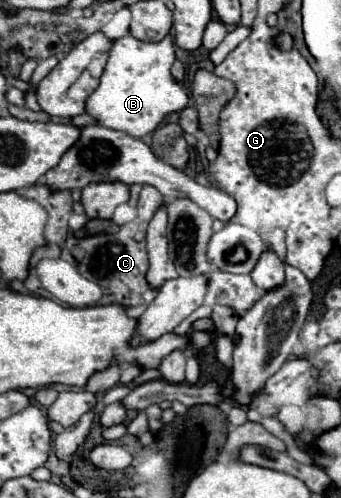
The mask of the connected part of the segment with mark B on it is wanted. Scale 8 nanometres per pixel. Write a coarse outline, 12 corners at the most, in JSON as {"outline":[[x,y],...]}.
{"outline":[[170,36],[110,48],[86,100],[96,124],[136,138],[188,106]]}

